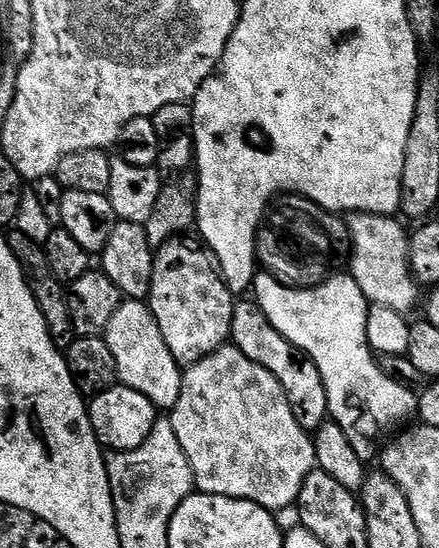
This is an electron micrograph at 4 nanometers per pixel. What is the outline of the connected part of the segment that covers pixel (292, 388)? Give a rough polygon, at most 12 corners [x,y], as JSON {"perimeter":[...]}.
{"perimeter":[[256,300],[233,306],[231,341],[283,387],[299,427],[329,417],[319,367]]}

